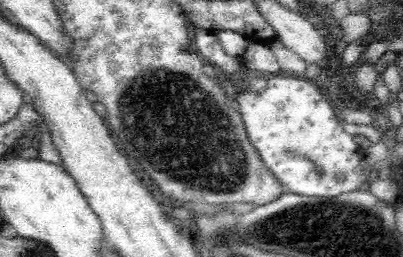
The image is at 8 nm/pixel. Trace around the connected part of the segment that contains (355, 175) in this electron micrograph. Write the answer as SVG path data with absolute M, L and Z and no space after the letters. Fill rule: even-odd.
M290 74L277 75L270 78L262 92L243 91L234 97L244 120L249 139L259 151L263 162L271 172L287 186L287 193L293 193L309 198L332 198L350 192L366 190L369 182L373 182L378 174L372 168L365 166L366 153L364 145L359 145L343 129L344 121L337 119L328 95L323 92L316 82L306 78L298 78ZM336 175L345 176L344 181L337 181Z

